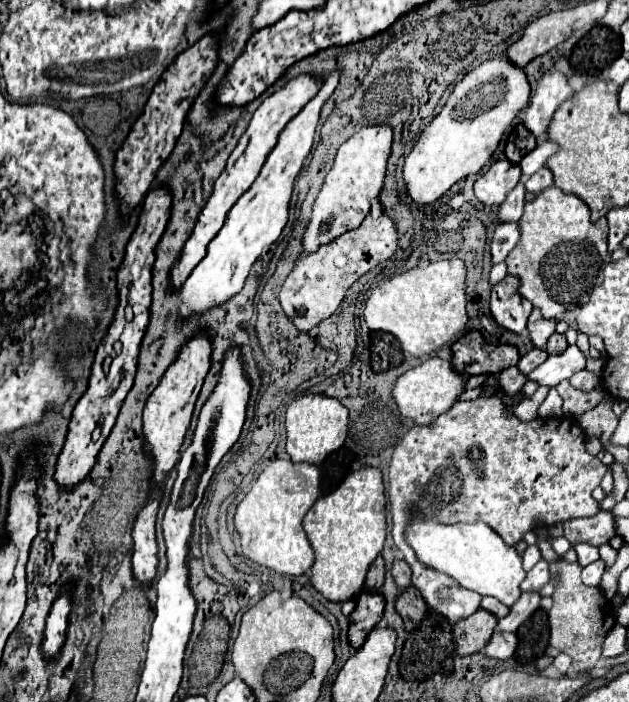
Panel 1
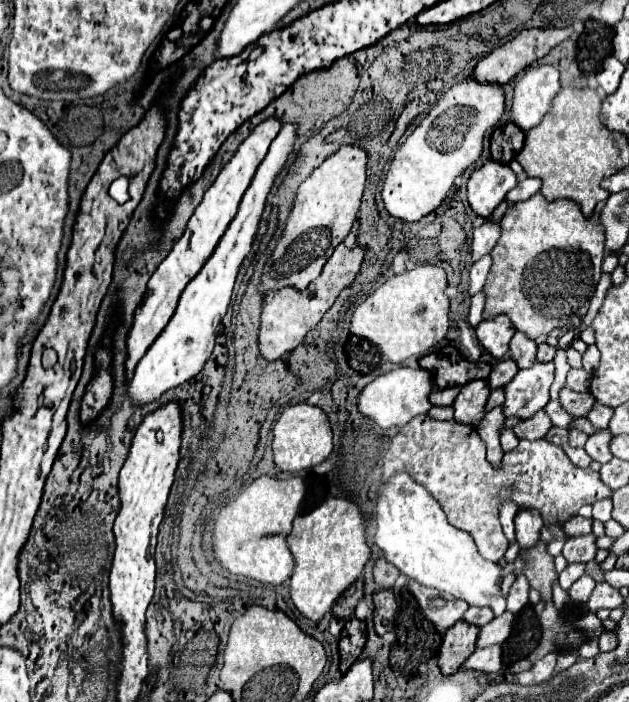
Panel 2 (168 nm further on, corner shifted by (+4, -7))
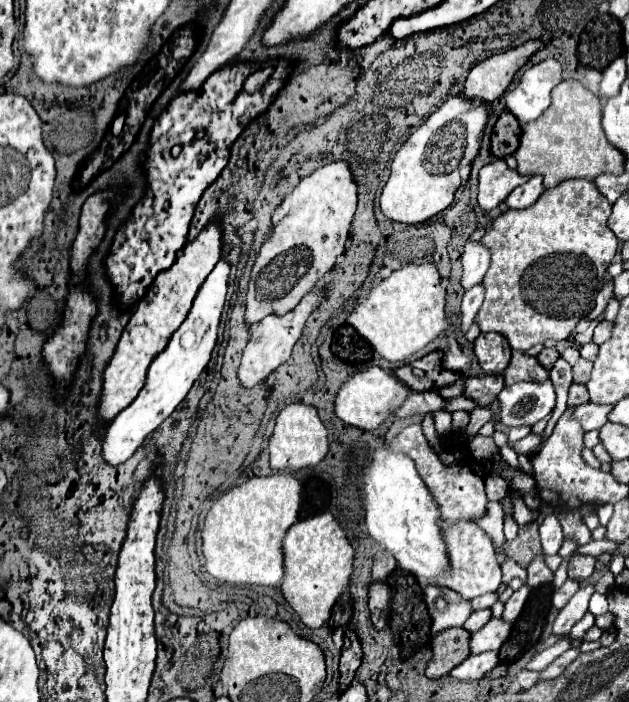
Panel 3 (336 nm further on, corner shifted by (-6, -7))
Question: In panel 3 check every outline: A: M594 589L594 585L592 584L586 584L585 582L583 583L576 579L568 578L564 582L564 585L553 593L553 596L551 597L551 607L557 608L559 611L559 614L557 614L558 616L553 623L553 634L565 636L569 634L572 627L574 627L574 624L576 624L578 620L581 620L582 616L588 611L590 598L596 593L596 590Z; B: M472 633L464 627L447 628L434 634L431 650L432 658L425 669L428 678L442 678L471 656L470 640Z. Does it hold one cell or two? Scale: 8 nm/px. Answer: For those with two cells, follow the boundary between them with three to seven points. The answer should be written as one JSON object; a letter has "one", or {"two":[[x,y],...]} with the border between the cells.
{"A":{"two":[[582,582],[571,597],[559,611]]},"B":"one"}

